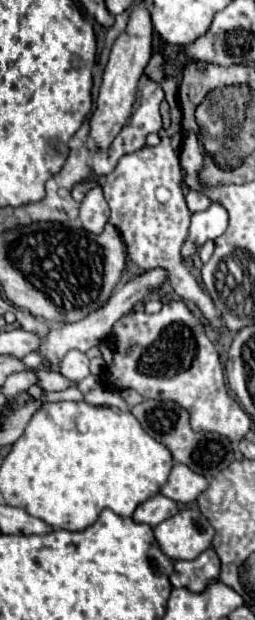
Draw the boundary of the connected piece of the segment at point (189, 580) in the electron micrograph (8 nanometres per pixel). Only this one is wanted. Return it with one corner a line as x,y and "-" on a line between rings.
207,549
193,561
175,561
171,583
173,587
187,587
199,593
205,589
209,579
217,575
219,575
219,557
213,549

